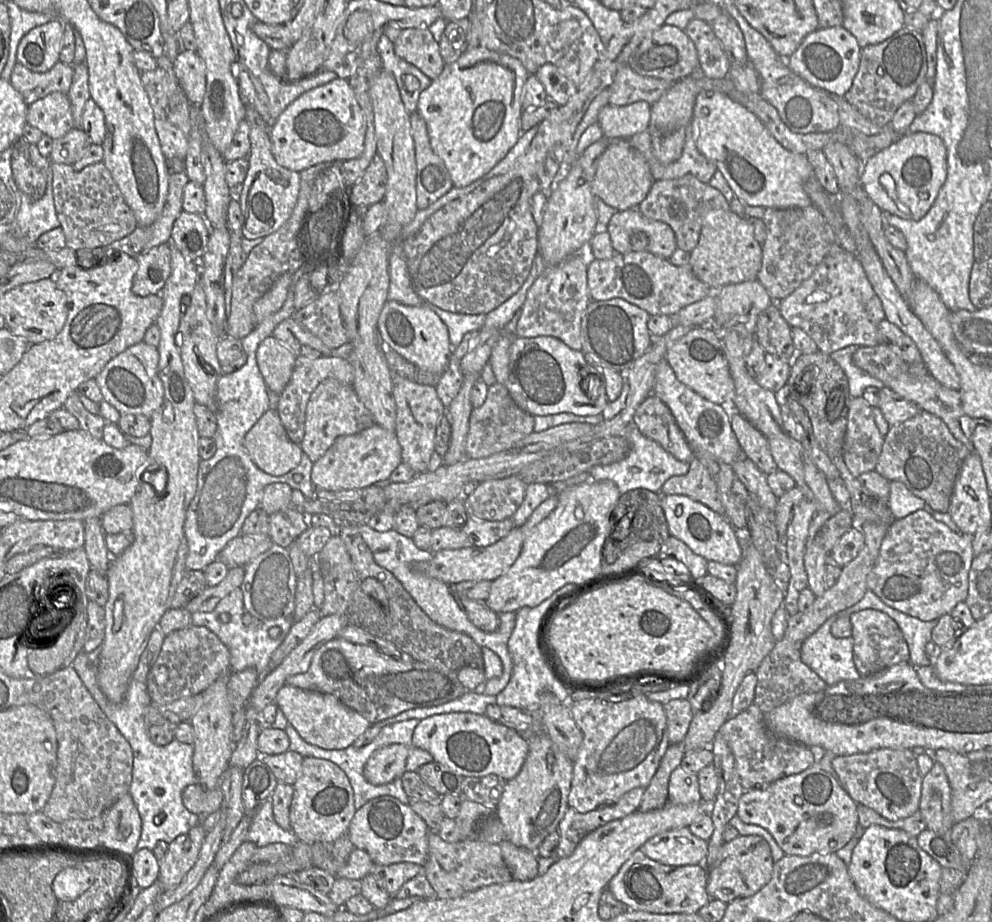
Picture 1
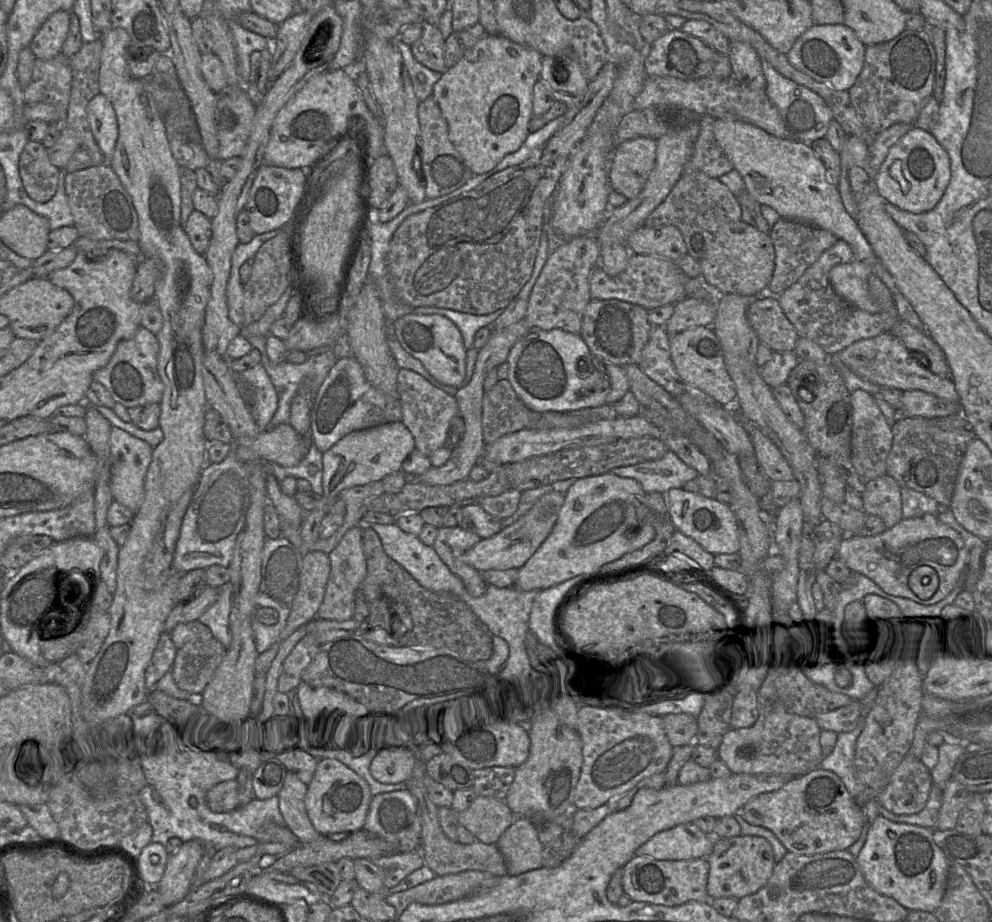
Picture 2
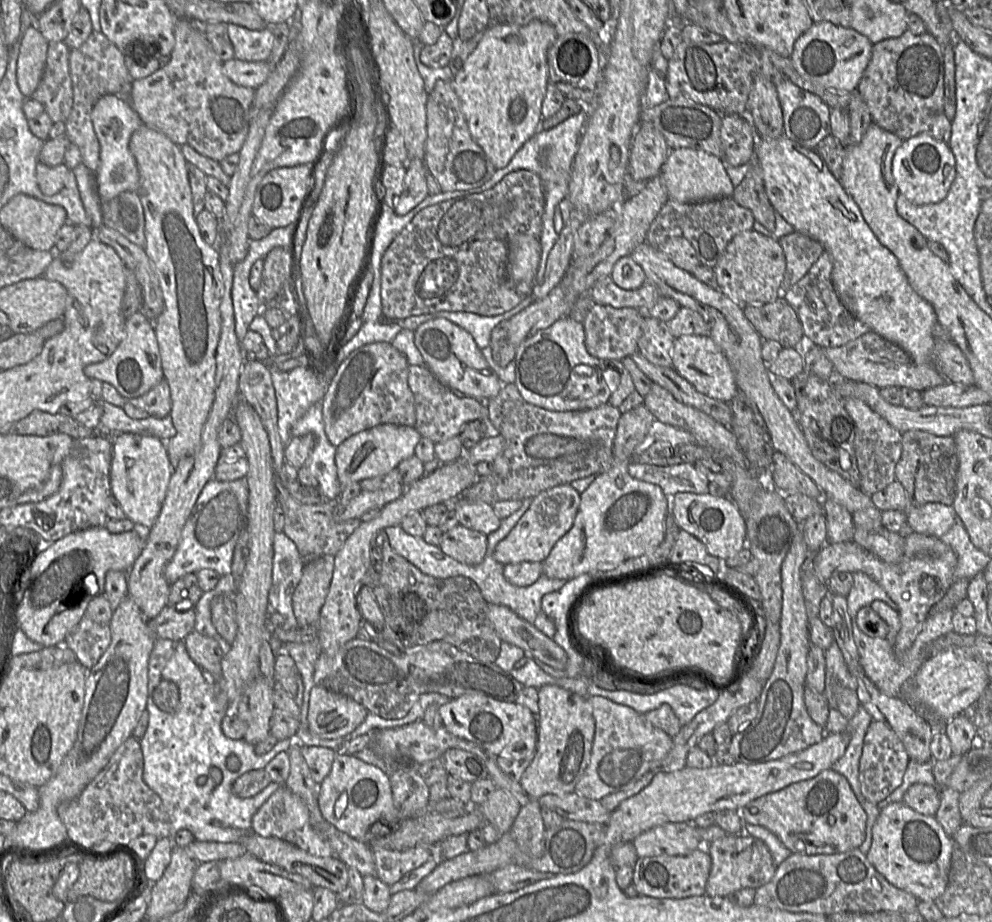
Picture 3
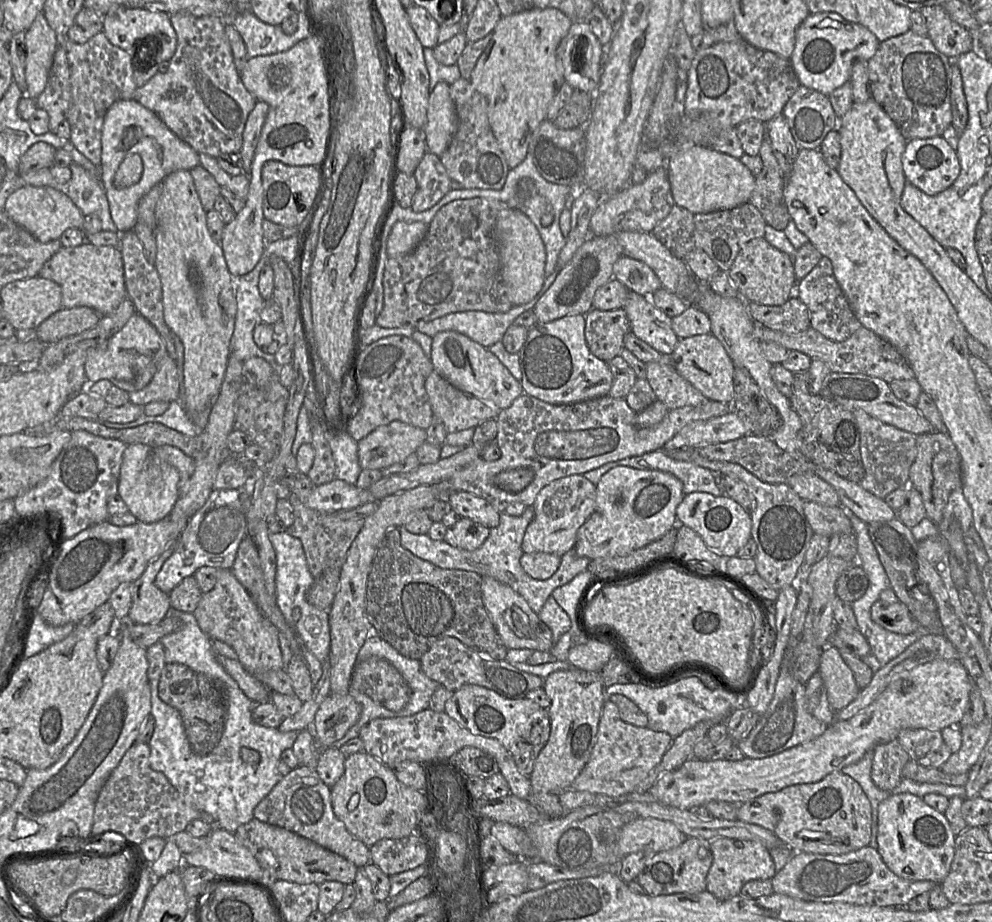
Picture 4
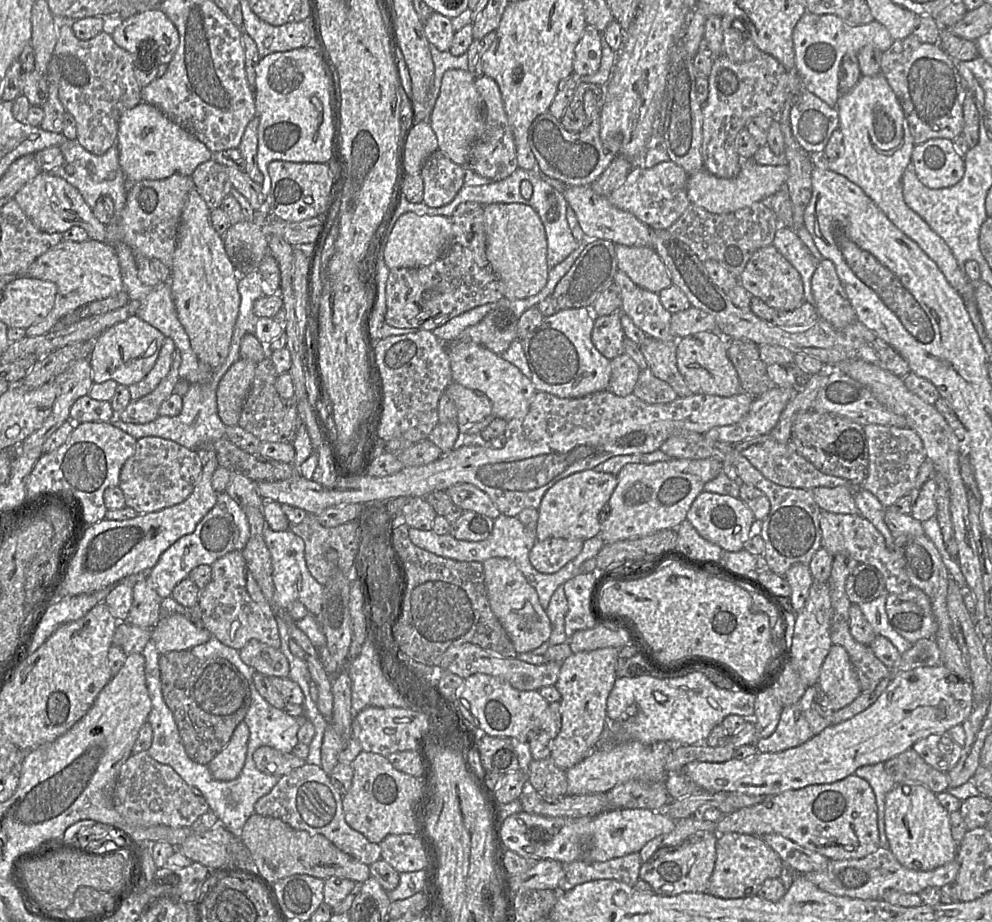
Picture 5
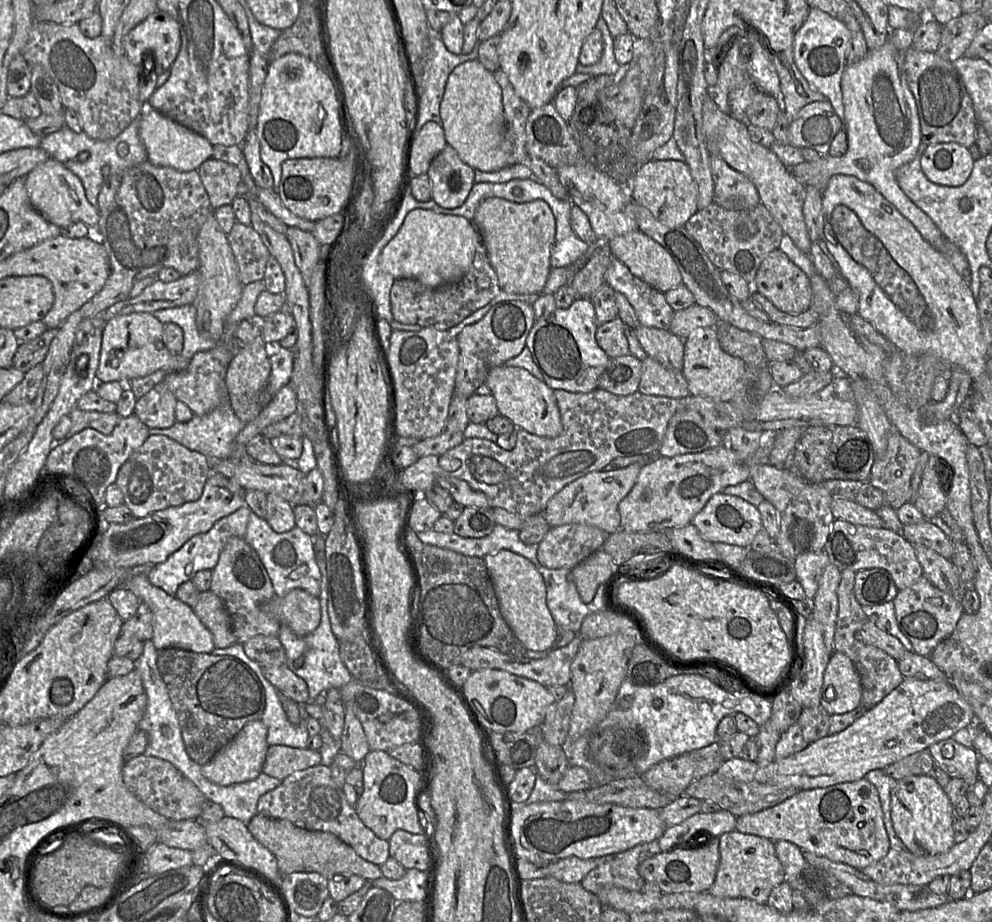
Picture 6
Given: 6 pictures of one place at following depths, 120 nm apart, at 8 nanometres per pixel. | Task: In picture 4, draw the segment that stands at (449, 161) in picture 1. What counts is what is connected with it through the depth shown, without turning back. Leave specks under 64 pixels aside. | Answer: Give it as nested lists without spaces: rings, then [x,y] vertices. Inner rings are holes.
[[[553,7],[502,17],[471,73],[469,81],[488,102],[489,123],[510,169],[526,158],[533,134],[546,119],[549,105],[564,82],[556,50],[572,24],[566,14]]]

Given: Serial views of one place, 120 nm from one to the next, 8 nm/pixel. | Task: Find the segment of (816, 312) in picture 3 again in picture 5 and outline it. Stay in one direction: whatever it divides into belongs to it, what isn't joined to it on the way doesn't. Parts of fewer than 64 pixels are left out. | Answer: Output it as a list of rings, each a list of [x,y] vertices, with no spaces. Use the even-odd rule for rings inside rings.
[[[828,259],[818,262],[811,278],[812,301],[819,317],[841,329],[857,320],[856,313],[838,278],[834,264]]]

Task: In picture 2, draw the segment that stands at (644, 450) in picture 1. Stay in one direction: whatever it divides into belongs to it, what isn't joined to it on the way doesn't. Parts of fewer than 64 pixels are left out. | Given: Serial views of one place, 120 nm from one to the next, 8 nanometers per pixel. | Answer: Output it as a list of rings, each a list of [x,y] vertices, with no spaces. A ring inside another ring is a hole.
[[[670,450],[660,459],[614,468],[609,473],[635,479],[641,484],[645,493],[660,494],[673,488],[682,488],[685,483],[699,475],[695,469],[686,465]]]

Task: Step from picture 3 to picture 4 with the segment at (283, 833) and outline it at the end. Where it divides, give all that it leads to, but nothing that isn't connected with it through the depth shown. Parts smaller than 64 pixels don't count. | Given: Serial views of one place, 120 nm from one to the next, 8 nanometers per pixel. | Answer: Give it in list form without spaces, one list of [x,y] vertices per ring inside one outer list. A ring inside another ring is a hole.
[[[299,766],[283,776],[255,807],[253,818],[309,839],[344,857],[358,868],[371,863],[370,848],[355,838],[335,816],[331,803],[331,787],[320,779],[315,767]]]

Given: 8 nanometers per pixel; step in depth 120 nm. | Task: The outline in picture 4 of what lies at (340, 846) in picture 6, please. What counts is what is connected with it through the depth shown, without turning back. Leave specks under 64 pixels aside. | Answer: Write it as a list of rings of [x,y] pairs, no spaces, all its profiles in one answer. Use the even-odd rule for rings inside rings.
[[[256,818],[241,825],[234,835],[237,841],[251,852],[271,881],[285,880],[318,885],[325,881],[338,881],[347,885],[354,882],[359,870],[352,862],[313,841]]]

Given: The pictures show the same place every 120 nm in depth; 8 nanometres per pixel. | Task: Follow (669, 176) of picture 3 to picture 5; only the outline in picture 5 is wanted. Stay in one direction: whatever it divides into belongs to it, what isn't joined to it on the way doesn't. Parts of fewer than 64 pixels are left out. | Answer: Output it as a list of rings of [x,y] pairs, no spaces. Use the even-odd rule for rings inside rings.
[[[741,159],[740,171],[734,178],[719,178],[704,168],[689,175],[687,195],[691,204],[710,213],[728,214],[772,196],[785,186],[787,177],[786,165],[764,166],[756,163],[753,159]]]

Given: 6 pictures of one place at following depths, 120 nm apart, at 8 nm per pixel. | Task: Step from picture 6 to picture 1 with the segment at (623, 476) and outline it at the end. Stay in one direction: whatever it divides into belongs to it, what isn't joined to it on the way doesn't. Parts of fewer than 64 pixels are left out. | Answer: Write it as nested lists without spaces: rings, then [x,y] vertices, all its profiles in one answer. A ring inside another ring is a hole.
[[[550,495],[534,510],[522,526],[513,528],[507,536],[492,545],[440,550],[433,553],[432,558],[428,561],[413,562],[411,568],[413,571],[422,573],[427,577],[439,579],[448,585],[455,585],[463,581],[493,581],[505,573],[516,561],[521,552],[524,539],[530,530],[544,520],[557,507],[557,504],[558,495]]]

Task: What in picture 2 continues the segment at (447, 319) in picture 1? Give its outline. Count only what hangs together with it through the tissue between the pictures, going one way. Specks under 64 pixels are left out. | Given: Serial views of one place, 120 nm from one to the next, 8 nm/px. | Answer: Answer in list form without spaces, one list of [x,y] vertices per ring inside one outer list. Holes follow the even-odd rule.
[[[422,306],[415,307],[413,309],[413,314],[438,314],[443,315],[450,319],[452,322],[456,324],[459,328],[464,345],[467,350],[474,348],[474,338],[476,332],[487,325],[490,325],[494,322],[499,315],[503,312],[504,309],[499,309],[495,312],[485,314],[485,315],[474,315],[463,313],[459,311],[454,311],[452,309],[447,308],[438,308],[434,306]]]

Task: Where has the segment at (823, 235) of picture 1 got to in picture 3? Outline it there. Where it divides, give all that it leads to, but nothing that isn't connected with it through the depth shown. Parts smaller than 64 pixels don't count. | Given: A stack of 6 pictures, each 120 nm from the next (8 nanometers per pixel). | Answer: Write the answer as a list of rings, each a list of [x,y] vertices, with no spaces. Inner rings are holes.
[[[796,230],[781,237],[779,243],[786,259],[782,282],[782,291],[785,292],[806,275],[824,248],[818,241]]]

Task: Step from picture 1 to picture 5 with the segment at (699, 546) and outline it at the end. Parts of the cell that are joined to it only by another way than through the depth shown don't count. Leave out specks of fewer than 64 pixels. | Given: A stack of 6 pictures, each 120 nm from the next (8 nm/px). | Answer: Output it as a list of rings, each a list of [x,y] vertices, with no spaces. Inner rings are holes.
[[[702,491],[692,502],[686,520],[705,540],[726,552],[737,552],[744,545],[761,521],[756,520],[752,510],[739,498],[730,495]]]

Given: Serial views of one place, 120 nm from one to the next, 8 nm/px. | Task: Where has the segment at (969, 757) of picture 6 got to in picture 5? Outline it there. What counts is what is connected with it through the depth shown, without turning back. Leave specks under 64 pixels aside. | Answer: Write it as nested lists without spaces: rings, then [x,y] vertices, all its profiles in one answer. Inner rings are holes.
[[[946,733],[931,734],[917,741],[912,748],[923,760],[947,774],[958,762],[962,747]]]

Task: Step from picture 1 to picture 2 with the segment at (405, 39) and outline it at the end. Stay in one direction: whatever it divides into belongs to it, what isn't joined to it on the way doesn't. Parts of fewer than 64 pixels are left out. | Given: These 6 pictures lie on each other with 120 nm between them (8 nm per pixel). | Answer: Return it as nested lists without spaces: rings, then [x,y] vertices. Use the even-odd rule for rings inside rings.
[[[423,22],[421,37],[410,47],[414,58],[430,70],[446,71],[444,52],[445,40],[436,25]]]

